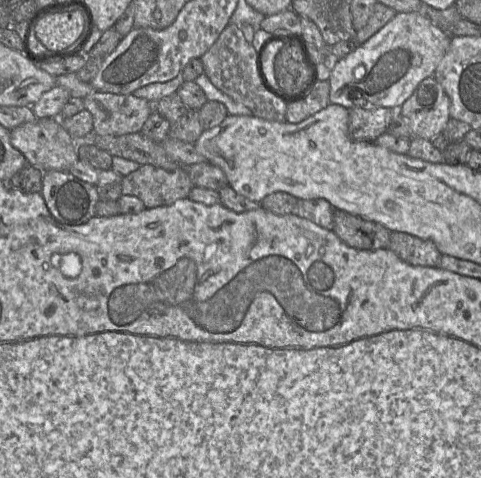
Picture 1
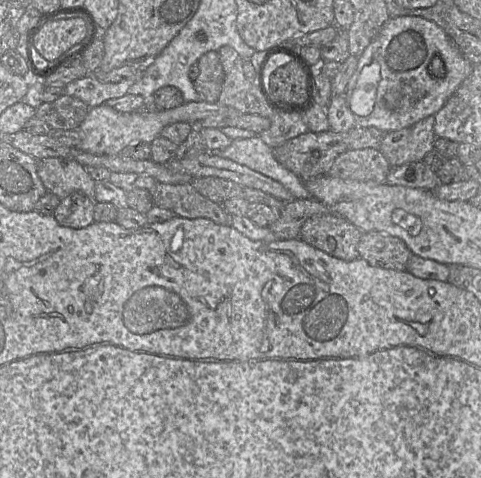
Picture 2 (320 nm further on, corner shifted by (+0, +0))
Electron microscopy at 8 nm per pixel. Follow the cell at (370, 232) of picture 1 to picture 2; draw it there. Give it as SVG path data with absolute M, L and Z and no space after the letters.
M330 213L307 219L299 238L335 258L353 261L359 258L358 244L362 234L346 219Z

